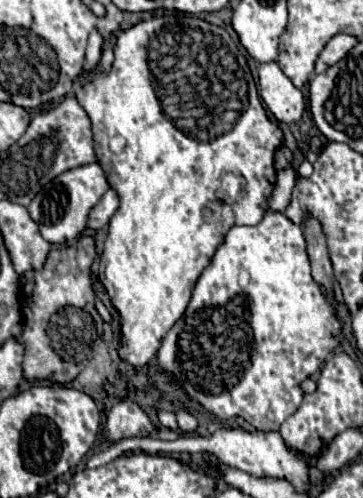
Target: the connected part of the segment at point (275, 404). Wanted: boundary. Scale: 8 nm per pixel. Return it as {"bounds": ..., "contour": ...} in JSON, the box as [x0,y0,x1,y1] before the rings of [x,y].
{"bounds":[157,213,343,431],"contour":[[[265,213],[263,221],[259,225],[253,227],[231,227],[231,231],[227,233],[223,245],[217,249],[213,261],[209,263],[209,267],[201,273],[193,297],[187,305],[187,311],[183,313],[183,317],[167,331],[167,335],[161,339],[161,347],[157,351],[159,357],[159,365],[169,371],[183,387],[185,391],[199,401],[207,411],[215,413],[221,419],[231,419],[231,417],[243,417],[247,423],[251,423],[255,429],[259,431],[277,431],[279,425],[299,407],[301,399],[303,399],[303,391],[301,391],[301,381],[307,379],[309,375],[313,375],[321,363],[339,347],[341,339],[343,339],[343,327],[341,321],[337,319],[337,301],[335,299],[327,299],[321,291],[321,287],[313,281],[311,277],[311,267],[309,267],[309,257],[305,251],[305,239],[303,239],[303,231],[299,225],[291,223],[283,213]]]}

